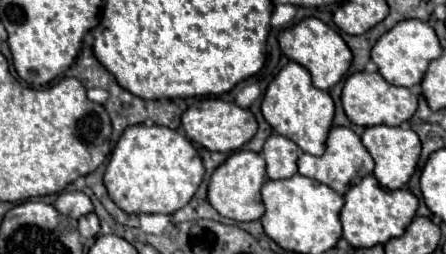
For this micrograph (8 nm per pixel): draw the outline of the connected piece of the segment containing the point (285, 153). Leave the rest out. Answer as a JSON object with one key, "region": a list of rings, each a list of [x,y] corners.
{"region":[[[273,132],[263,146],[263,158],[267,162],[267,176],[271,180],[291,178],[297,174],[299,146],[289,138]]]}

